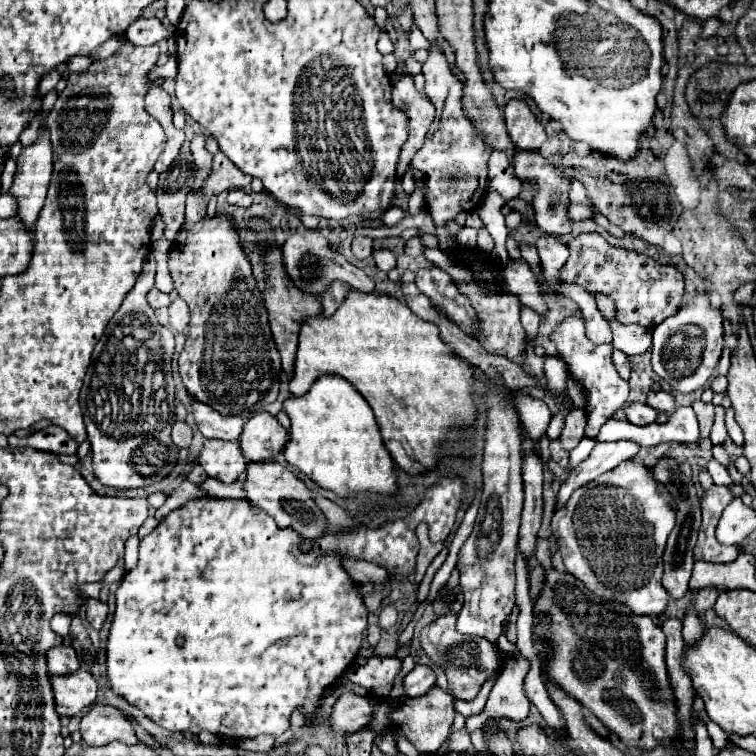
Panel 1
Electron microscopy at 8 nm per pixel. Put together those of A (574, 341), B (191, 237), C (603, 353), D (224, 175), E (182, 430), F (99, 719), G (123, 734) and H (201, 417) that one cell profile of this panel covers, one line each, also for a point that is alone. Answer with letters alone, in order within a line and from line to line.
A C
B
D
E
F G
H

